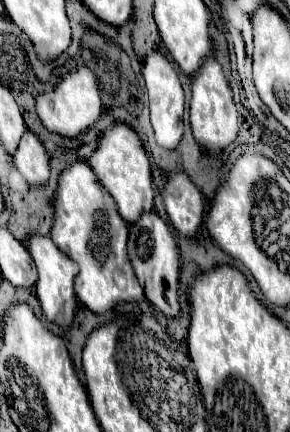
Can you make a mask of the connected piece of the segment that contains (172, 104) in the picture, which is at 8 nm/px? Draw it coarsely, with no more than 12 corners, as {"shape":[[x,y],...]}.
{"shape":[[161,52],[143,60],[155,142],[183,136],[179,76]]}

